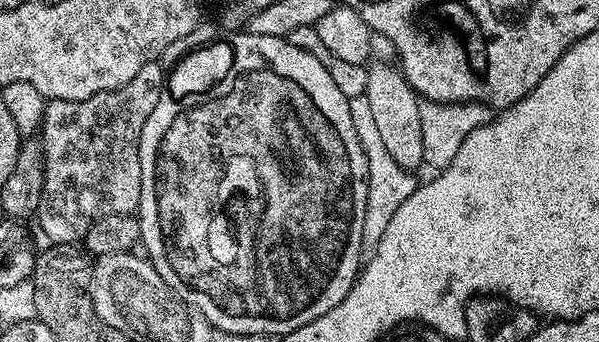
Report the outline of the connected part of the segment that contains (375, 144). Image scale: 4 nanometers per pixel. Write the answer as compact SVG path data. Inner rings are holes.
M351 97L349 98L349 110L351 119L355 123L355 131L359 135L359 143L365 152L367 171L369 172L361 240L366 246L376 247L381 242L381 236L387 231L395 211L399 211L399 207L403 207L403 203L407 203L409 196L416 191L418 182L413 181L414 174L408 169L399 167L399 163L395 163L395 159L387 151L387 146L383 144L383 138L375 128L375 119L371 115L371 103L367 103L365 97Z

